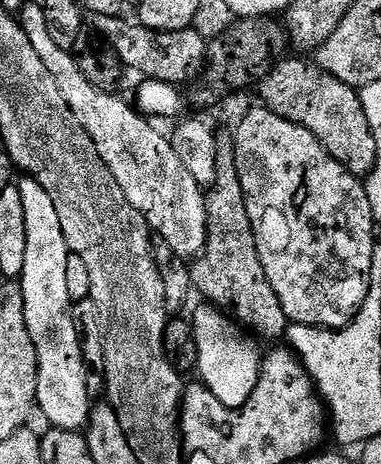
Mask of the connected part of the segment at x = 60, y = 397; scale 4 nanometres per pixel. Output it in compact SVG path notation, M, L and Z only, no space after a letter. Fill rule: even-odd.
M20 180L16 186L20 190L20 203L24 205L24 234L28 234L20 283L24 294L24 320L28 334L32 334L32 346L36 346L36 408L50 428L76 432L85 429L90 422L92 397L88 394L82 338L78 335L74 304L68 294L68 258L72 253L64 238L64 226L60 226L60 214L56 214L56 202L52 202L48 190L35 180Z

